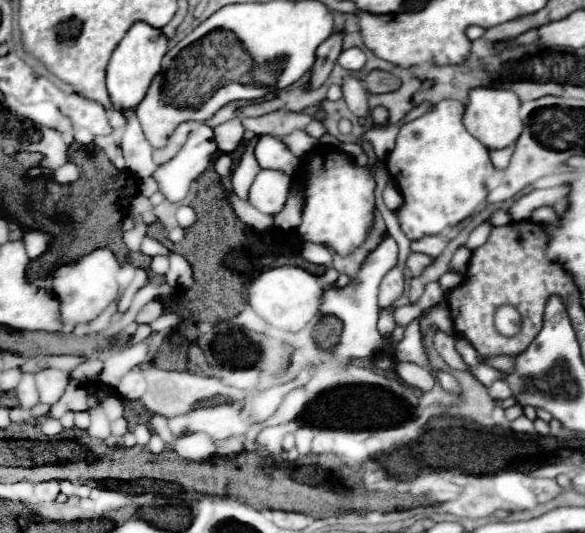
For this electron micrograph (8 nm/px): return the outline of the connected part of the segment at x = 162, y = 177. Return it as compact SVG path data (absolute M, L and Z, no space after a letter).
M200 125L192 131L180 153L152 173L158 183L158 191L166 197L166 201L180 203L188 195L196 177L208 169L216 151L214 133L208 125Z

